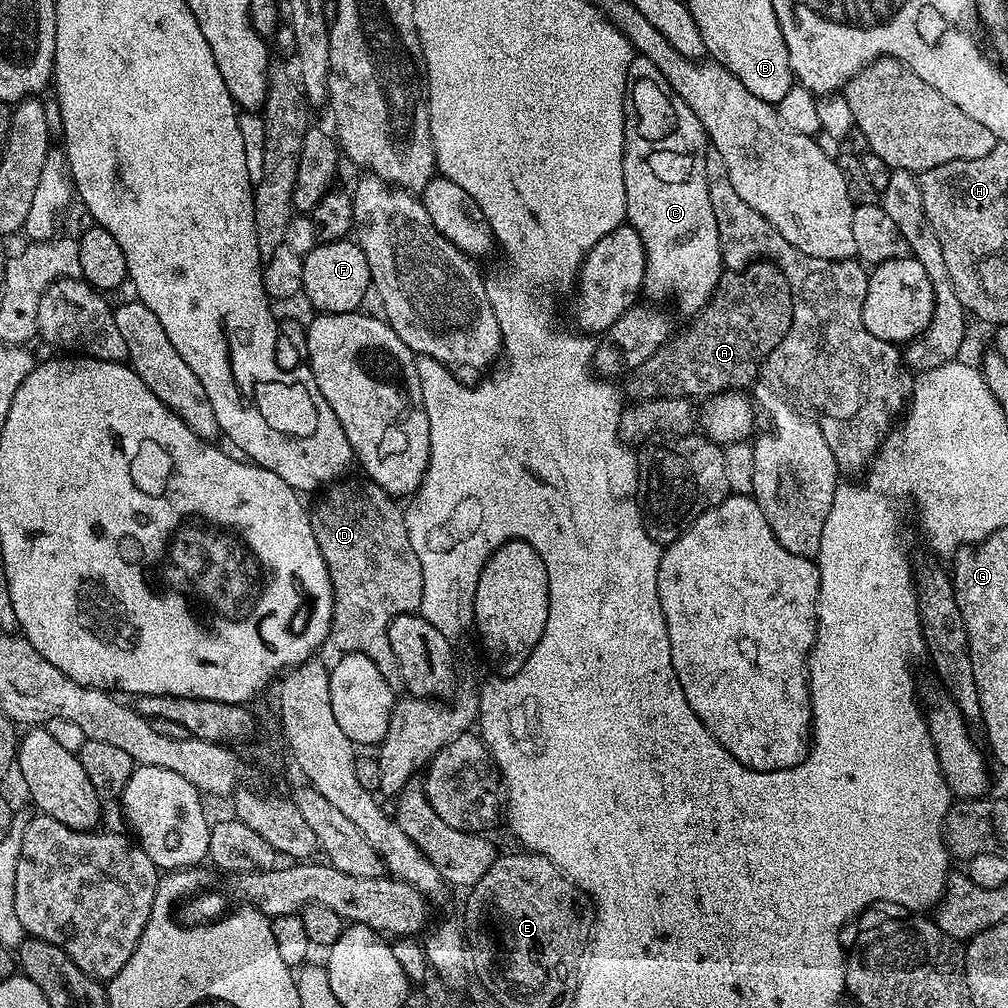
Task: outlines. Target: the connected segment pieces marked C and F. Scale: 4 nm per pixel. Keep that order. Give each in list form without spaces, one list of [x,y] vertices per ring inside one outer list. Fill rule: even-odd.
[[[639,54],[633,55],[628,67],[626,86],[628,88],[624,91],[624,215],[627,223],[634,230],[638,230],[638,238],[642,238],[646,258],[642,292],[645,297],[656,302],[664,302],[660,300],[669,296],[670,299],[676,300],[677,306],[682,311],[688,312],[687,314],[695,314],[704,308],[708,299],[712,297],[712,291],[716,288],[724,268],[722,250],[718,242],[718,222],[714,222],[714,206],[710,206],[710,190],[706,182],[706,154],[710,141],[704,132],[702,122],[698,122],[694,110],[690,110],[690,106],[686,106],[686,102],[682,102],[682,98],[674,90],[674,86],[670,86],[670,82],[666,82],[666,78],[662,78],[662,70],[658,70],[658,66],[654,66],[654,62],[650,62],[650,58]]]
[[[337,238],[317,243],[314,250],[310,250],[302,258],[302,296],[316,307],[317,313],[322,312],[354,312],[361,307],[364,295],[369,295],[372,288],[372,275],[370,266],[366,262],[366,254],[359,244],[352,238]]]

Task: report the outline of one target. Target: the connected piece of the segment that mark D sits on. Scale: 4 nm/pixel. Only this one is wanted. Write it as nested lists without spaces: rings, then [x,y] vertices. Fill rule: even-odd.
[[[336,482],[331,486],[323,489],[320,501],[316,505],[311,505],[310,515],[312,518],[312,529],[314,530],[314,542],[318,542],[318,550],[322,550],[322,558],[326,564],[326,570],[330,576],[332,583],[332,631],[330,633],[330,644],[337,648],[337,653],[357,652],[370,658],[371,662],[377,666],[378,671],[386,680],[386,684],[395,694],[404,692],[404,683],[402,682],[402,674],[398,670],[398,658],[394,658],[394,649],[390,647],[390,638],[388,637],[388,627],[390,622],[398,616],[398,614],[406,614],[407,612],[416,612],[422,602],[422,566],[418,562],[418,554],[414,554],[414,546],[410,546],[410,534],[406,530],[406,518],[404,517],[405,509],[399,508],[397,501],[389,496],[387,492],[383,492],[378,485],[371,482],[360,484],[344,484],[345,482]]]

